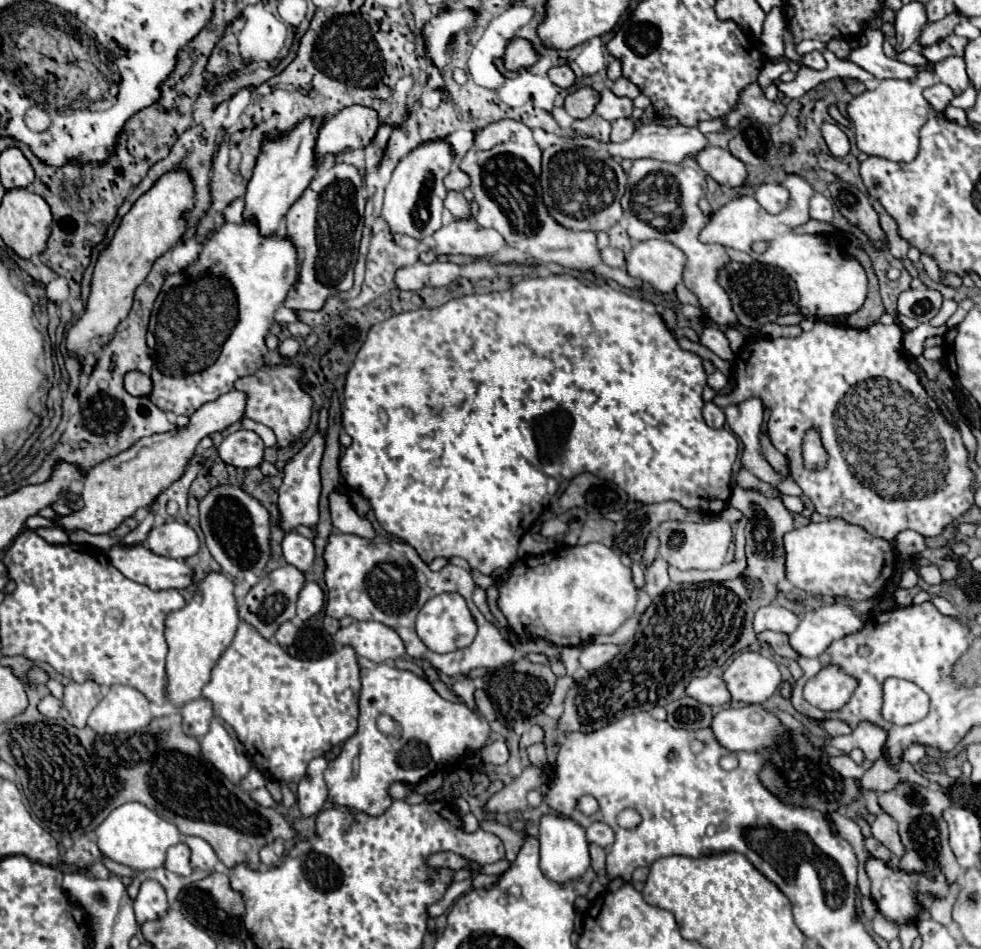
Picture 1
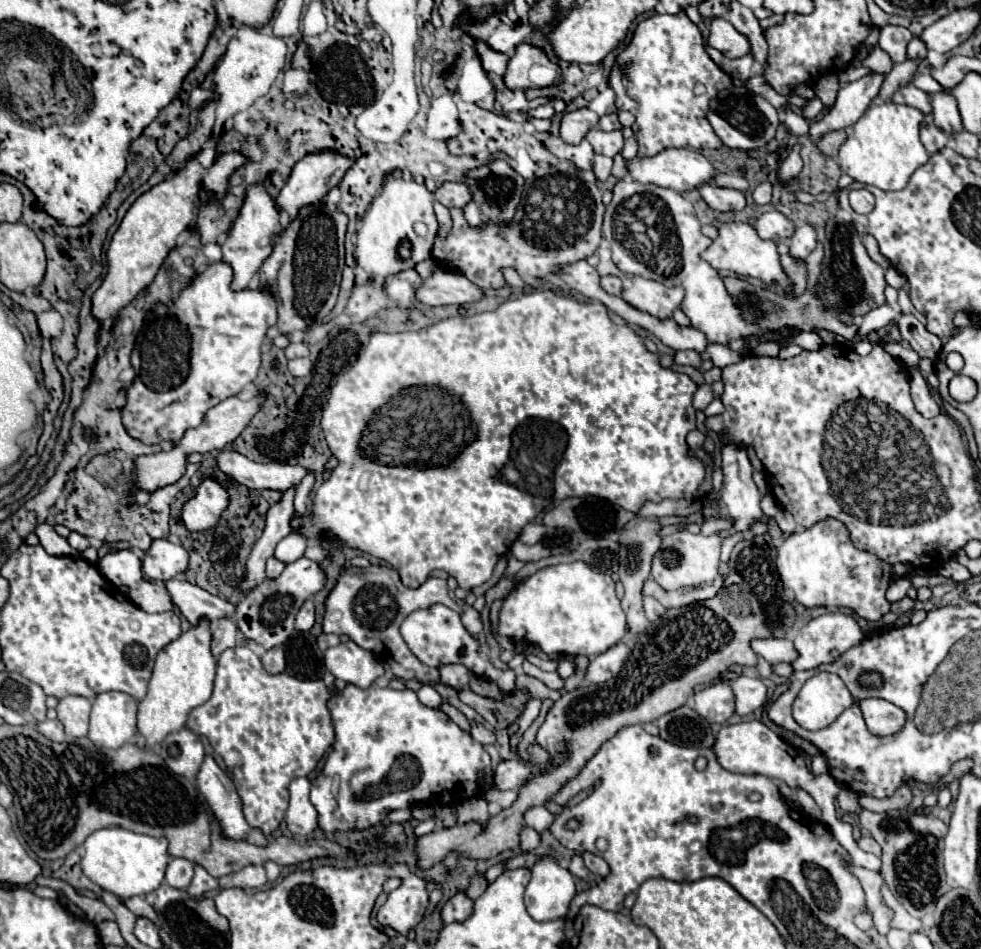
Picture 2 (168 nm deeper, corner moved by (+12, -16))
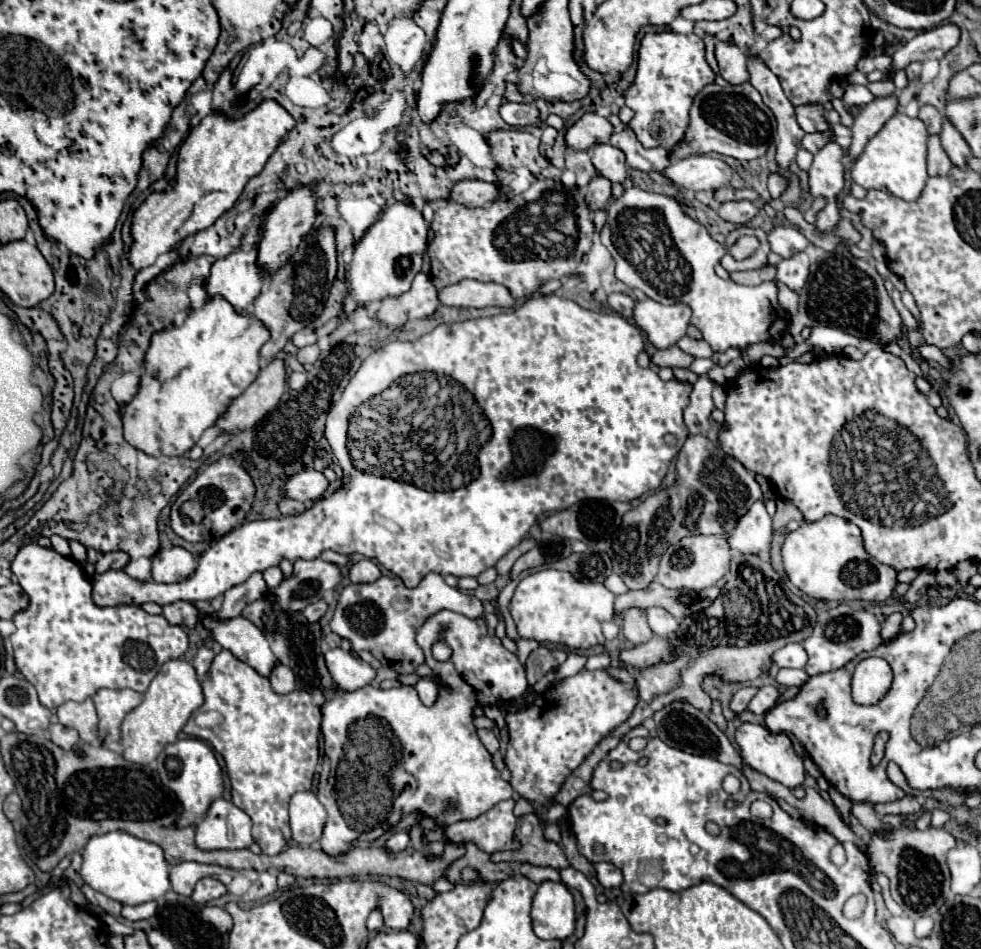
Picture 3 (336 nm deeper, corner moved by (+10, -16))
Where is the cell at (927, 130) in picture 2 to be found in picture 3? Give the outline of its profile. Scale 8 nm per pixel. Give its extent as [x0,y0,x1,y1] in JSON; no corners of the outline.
[927,136,951,176]

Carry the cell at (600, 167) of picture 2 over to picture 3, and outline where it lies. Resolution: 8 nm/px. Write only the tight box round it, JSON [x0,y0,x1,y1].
[585,176,611,210]

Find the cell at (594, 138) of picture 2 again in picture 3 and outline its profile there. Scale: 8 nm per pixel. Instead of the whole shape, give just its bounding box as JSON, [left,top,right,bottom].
[593,144,627,182]

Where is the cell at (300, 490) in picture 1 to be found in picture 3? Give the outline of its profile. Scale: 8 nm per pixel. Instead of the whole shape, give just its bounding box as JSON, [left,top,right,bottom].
[219,572,267,618]

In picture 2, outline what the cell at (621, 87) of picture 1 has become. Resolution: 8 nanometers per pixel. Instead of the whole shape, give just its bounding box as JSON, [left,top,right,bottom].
[599,114,623,132]

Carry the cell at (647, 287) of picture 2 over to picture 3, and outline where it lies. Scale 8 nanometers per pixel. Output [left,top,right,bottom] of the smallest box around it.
[633,296,691,348]

